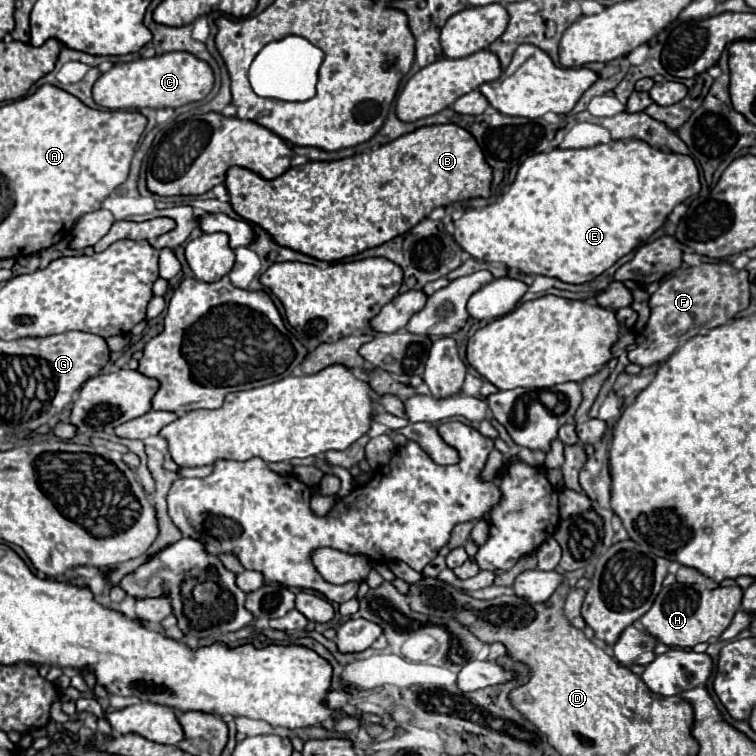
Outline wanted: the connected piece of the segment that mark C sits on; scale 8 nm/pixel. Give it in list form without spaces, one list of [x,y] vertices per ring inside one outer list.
[[[166,52],[162,56],[152,56],[152,58],[138,58],[134,62],[120,62],[114,64],[108,72],[100,74],[92,88],[92,98],[98,106],[108,108],[108,110],[138,110],[138,108],[178,108],[188,102],[196,102],[208,96],[208,92],[214,86],[214,74],[212,68],[196,58],[190,52]]]

